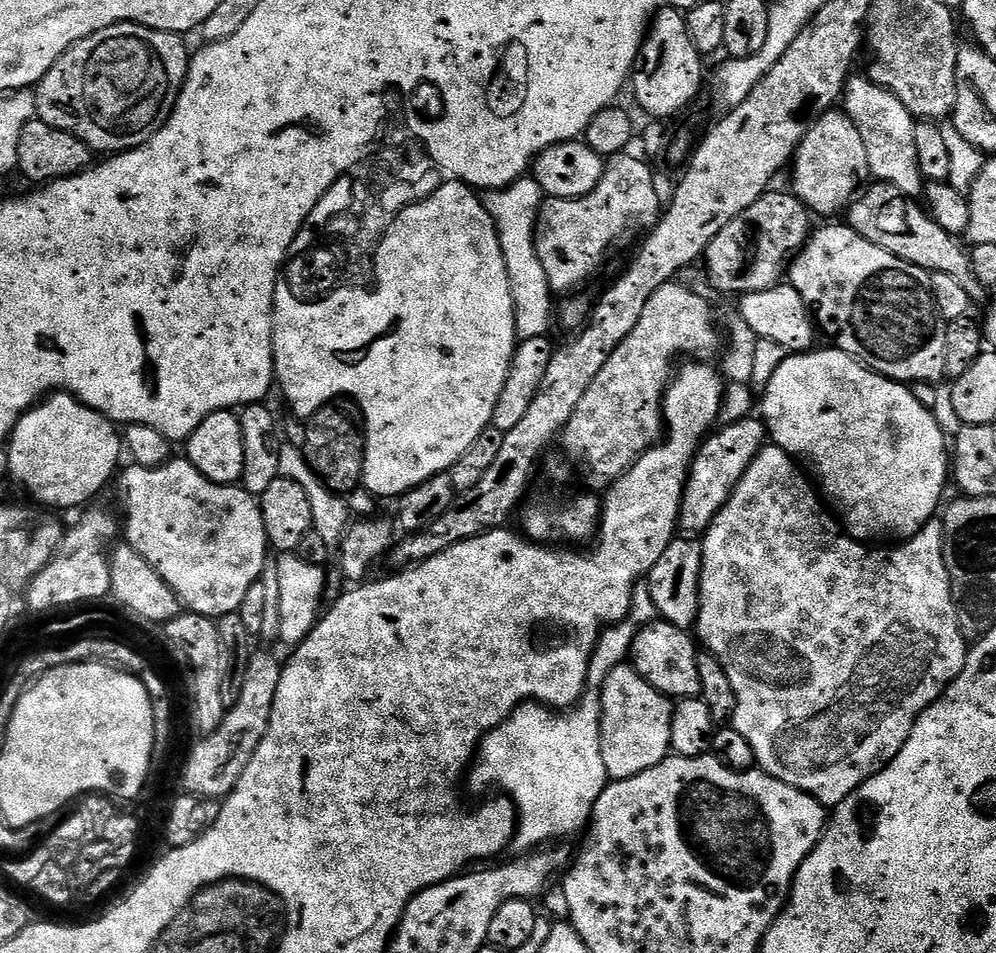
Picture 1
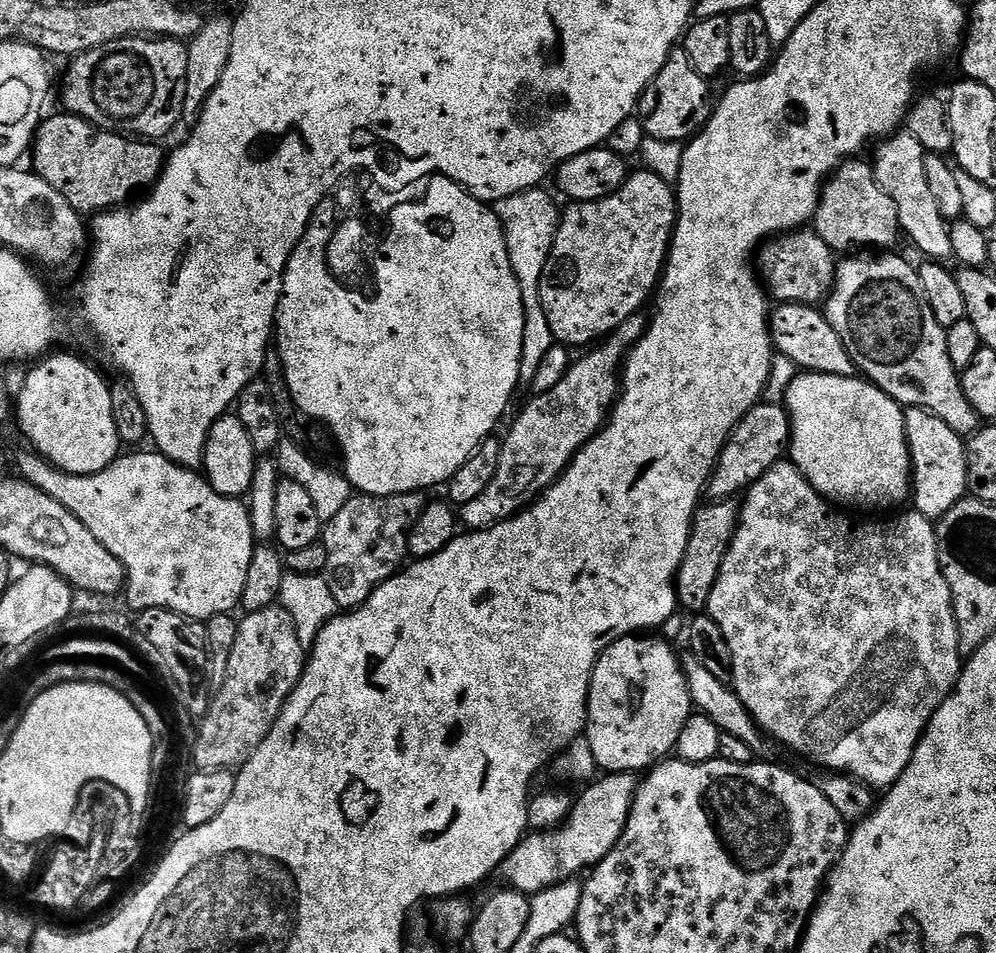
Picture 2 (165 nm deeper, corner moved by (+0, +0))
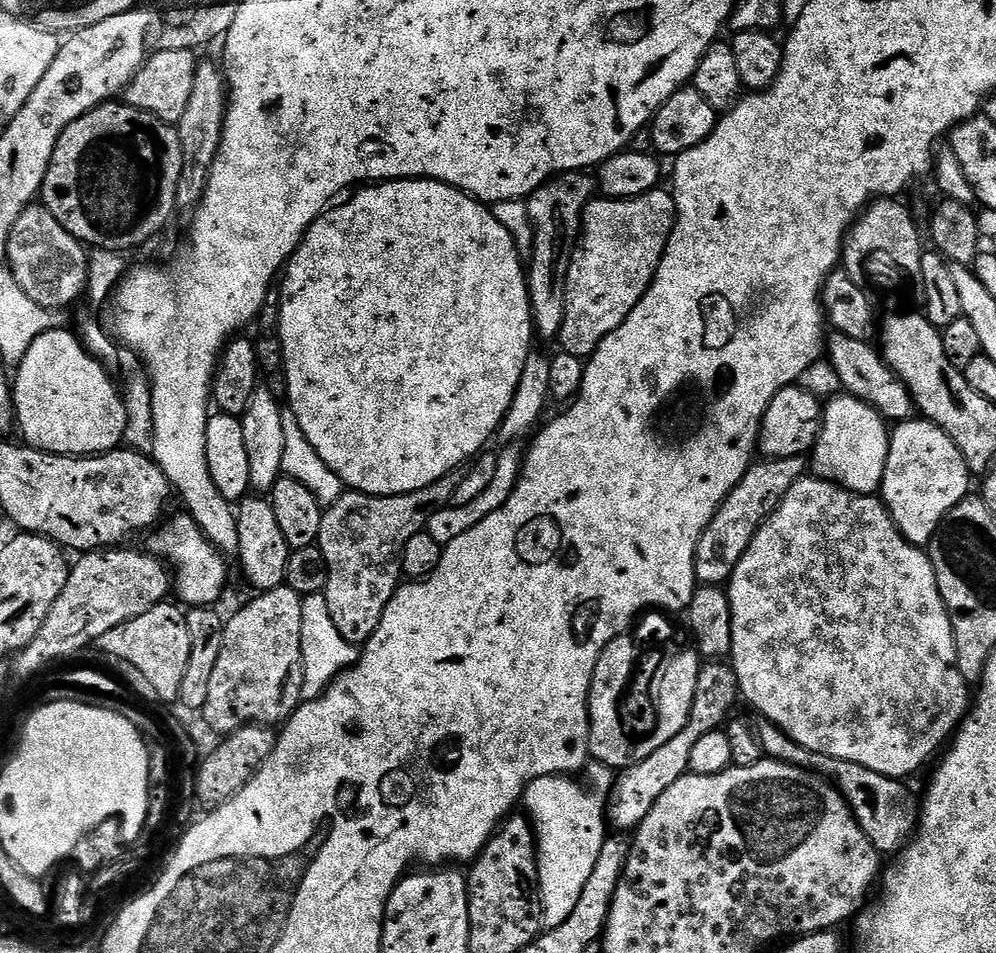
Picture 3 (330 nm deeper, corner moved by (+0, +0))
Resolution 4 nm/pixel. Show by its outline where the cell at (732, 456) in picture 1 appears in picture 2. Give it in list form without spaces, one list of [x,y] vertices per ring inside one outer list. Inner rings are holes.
[[[759,403],[754,405],[747,414],[740,419],[738,426],[728,435],[728,440],[724,444],[722,454],[718,458],[712,476],[707,482],[706,492],[712,500],[730,500],[747,493],[762,474],[766,474],[775,464],[781,463],[785,459],[790,448],[792,438],[792,423],[788,421],[788,410],[784,404]]]

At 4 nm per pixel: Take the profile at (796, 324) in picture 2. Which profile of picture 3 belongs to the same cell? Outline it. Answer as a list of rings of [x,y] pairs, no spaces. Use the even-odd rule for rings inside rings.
[[[833,331],[826,340],[826,359],[838,374],[840,387],[847,395],[869,404],[885,421],[913,419],[914,405],[910,390],[869,341],[846,338],[846,334]]]

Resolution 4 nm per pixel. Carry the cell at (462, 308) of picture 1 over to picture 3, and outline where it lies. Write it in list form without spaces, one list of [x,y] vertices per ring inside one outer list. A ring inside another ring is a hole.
[[[372,182],[352,194],[345,204],[329,207],[304,231],[302,242],[282,272],[284,285],[279,285],[278,291],[287,407],[298,418],[302,434],[310,438],[310,446],[318,450],[318,458],[322,458],[351,491],[371,496],[410,494],[430,486],[430,482],[438,482],[438,478],[467,465],[485,451],[487,444],[484,443],[495,437],[506,410],[510,410],[510,402],[522,378],[522,366],[526,366],[526,358],[534,351],[526,264],[516,249],[514,238],[510,238],[506,226],[494,218],[491,207],[459,188],[451,188],[449,184],[440,188],[440,184],[399,183],[378,188]]]

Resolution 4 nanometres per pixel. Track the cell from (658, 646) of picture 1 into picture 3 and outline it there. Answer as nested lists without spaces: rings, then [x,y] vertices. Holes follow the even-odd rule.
[[[761,719],[759,723],[755,725],[756,737],[760,740],[765,757],[815,772],[817,776],[827,778],[835,784],[837,791],[850,806],[858,826],[862,826],[862,834],[870,838],[870,842],[880,853],[895,854],[912,839],[916,825],[920,823],[921,801],[904,785],[907,783],[903,779],[866,770],[866,766],[858,766],[858,762],[846,762],[818,754],[814,750],[806,750],[806,746],[794,742],[794,738],[790,738],[770,721]]]

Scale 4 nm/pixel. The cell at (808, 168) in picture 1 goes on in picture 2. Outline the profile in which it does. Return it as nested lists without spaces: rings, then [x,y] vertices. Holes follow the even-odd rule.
[[[864,158],[845,160],[820,190],[820,201],[814,217],[814,231],[820,235],[822,242],[830,246],[837,254],[848,254],[851,248],[880,248],[876,250],[892,250],[902,240],[900,223],[898,222],[898,206],[894,206],[894,198],[886,194],[876,181],[871,163]]]

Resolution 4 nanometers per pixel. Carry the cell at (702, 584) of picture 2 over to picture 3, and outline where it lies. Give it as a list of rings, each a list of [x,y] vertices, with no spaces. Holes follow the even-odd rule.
[[[804,456],[782,458],[781,460],[764,458],[753,463],[738,482],[738,486],[734,486],[734,490],[730,490],[730,494],[722,502],[722,506],[716,511],[714,518],[706,526],[706,530],[700,535],[700,541],[696,543],[694,570],[697,581],[701,585],[727,585],[742,554],[746,554],[756,531],[764,523],[766,517],[782,502],[786,490],[790,490],[793,482],[799,480],[801,476],[805,475],[805,472]]]

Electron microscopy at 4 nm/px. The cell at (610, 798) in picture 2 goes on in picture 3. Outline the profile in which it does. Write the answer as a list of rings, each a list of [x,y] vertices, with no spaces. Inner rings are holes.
[[[708,662],[701,667],[698,674],[698,686],[694,689],[694,706],[690,706],[688,724],[666,746],[658,746],[650,758],[642,758],[634,766],[623,769],[615,777],[612,793],[608,795],[608,811],[606,820],[612,824],[617,833],[628,834],[640,827],[640,824],[650,814],[654,802],[678,782],[678,778],[689,775],[690,754],[694,745],[705,734],[710,734],[725,727],[726,721],[733,715],[732,707],[740,696],[740,683],[736,680],[736,671],[728,662]],[[732,712],[732,713],[731,713]],[[629,831],[629,832],[628,832]]]

